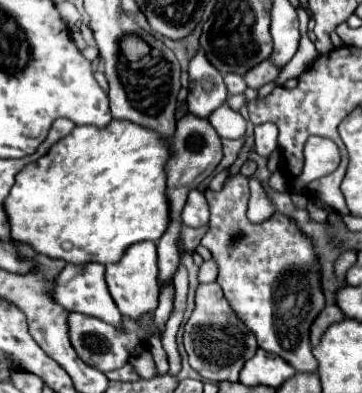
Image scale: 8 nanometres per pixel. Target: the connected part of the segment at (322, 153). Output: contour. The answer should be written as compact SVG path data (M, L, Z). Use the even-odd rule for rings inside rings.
M311 136L304 146L304 159L302 173L288 183L292 193L306 193L306 185L324 177L326 173L332 173L338 167L340 155L338 147L330 139Z

